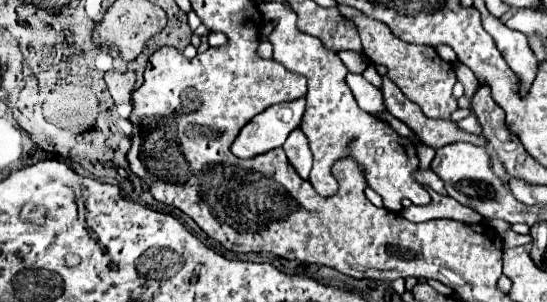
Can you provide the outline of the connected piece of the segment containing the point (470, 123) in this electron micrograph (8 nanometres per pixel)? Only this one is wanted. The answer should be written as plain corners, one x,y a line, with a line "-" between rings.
469,114
467,118
463,118
463,120
455,122
455,124
457,124
457,128
463,130
463,132
469,132
469,134
481,134
481,126
479,126
479,122
477,122
477,118
475,118
473,114

